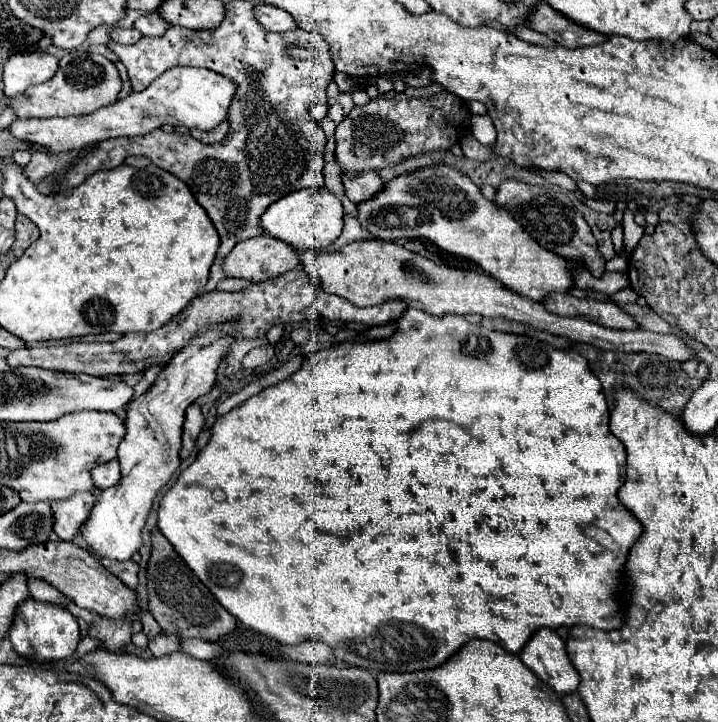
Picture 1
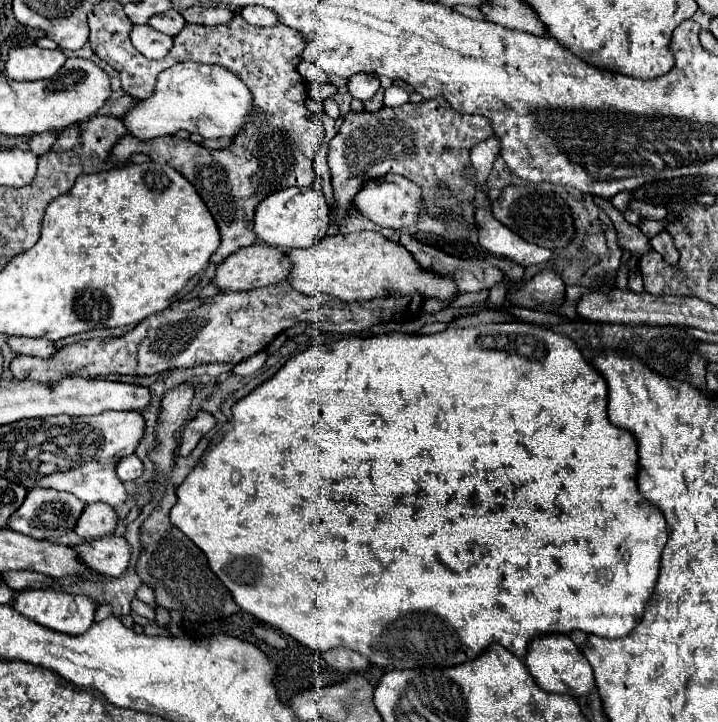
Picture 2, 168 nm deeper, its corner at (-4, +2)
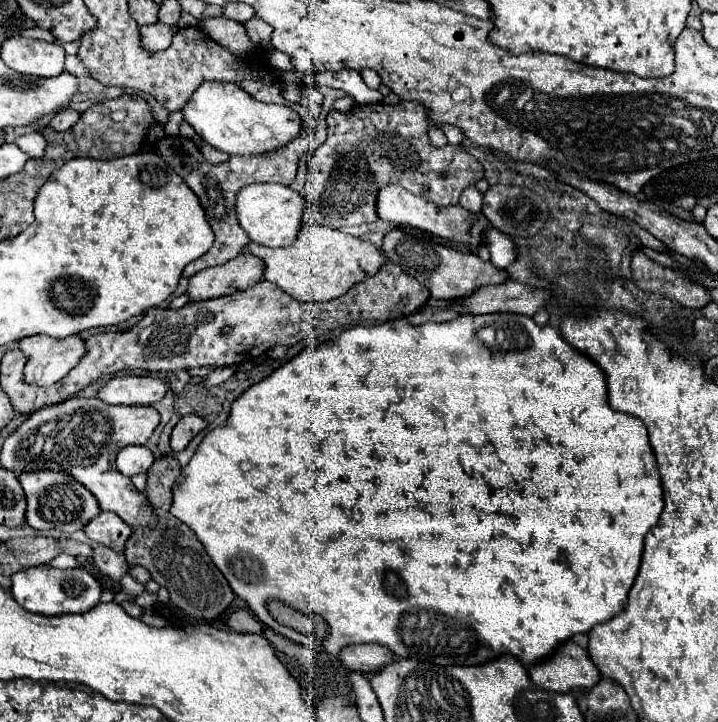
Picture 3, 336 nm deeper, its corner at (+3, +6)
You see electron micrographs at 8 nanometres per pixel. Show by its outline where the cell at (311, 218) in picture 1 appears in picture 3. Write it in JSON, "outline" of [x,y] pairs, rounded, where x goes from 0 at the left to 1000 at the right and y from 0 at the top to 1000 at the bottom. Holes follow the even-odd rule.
{"outline":[[[357,253],[334,262],[329,270],[329,301],[334,314],[345,323],[351,334],[370,342],[396,342],[412,334],[412,323],[421,317],[423,301],[423,273],[387,253]]]}

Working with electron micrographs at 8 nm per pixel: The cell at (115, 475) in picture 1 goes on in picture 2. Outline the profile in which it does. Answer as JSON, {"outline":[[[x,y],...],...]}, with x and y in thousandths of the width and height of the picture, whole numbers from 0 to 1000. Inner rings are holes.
{"outline":[[[188,627],[171,633],[171,636],[163,641],[163,661],[166,661],[169,666],[185,666],[185,663],[191,663],[196,655],[199,655],[199,641],[196,641],[196,636],[194,636]]]}

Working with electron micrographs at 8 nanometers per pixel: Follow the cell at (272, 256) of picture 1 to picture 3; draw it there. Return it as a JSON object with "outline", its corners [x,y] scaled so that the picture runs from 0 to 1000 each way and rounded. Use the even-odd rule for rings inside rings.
{"outline":[[[334,350],[315,367],[304,367],[265,384],[259,409],[265,417],[287,417],[312,409],[323,409],[326,403],[340,403],[365,389],[362,384],[362,361],[357,356],[345,356],[345,350]]]}

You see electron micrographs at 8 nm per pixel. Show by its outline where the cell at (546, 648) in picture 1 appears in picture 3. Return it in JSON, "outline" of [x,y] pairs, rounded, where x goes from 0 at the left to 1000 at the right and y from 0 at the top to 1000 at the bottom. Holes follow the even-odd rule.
{"outline":[[[799,888],[780,893],[769,910],[741,921],[735,932],[749,952],[774,960],[802,960],[816,952],[825,954],[838,938],[819,902]]]}

